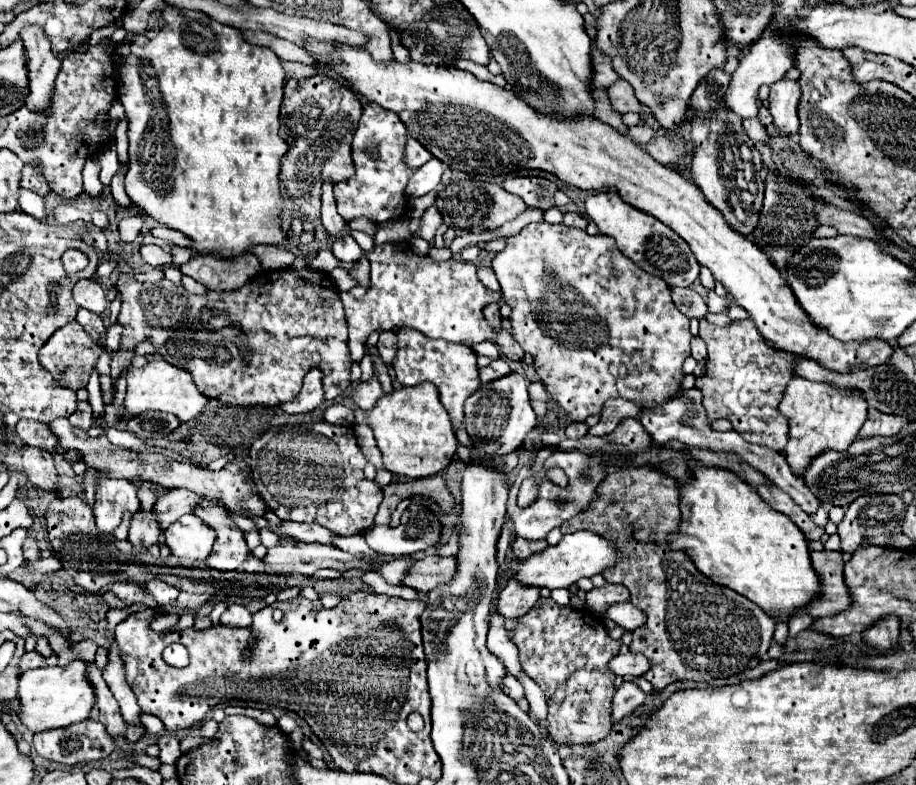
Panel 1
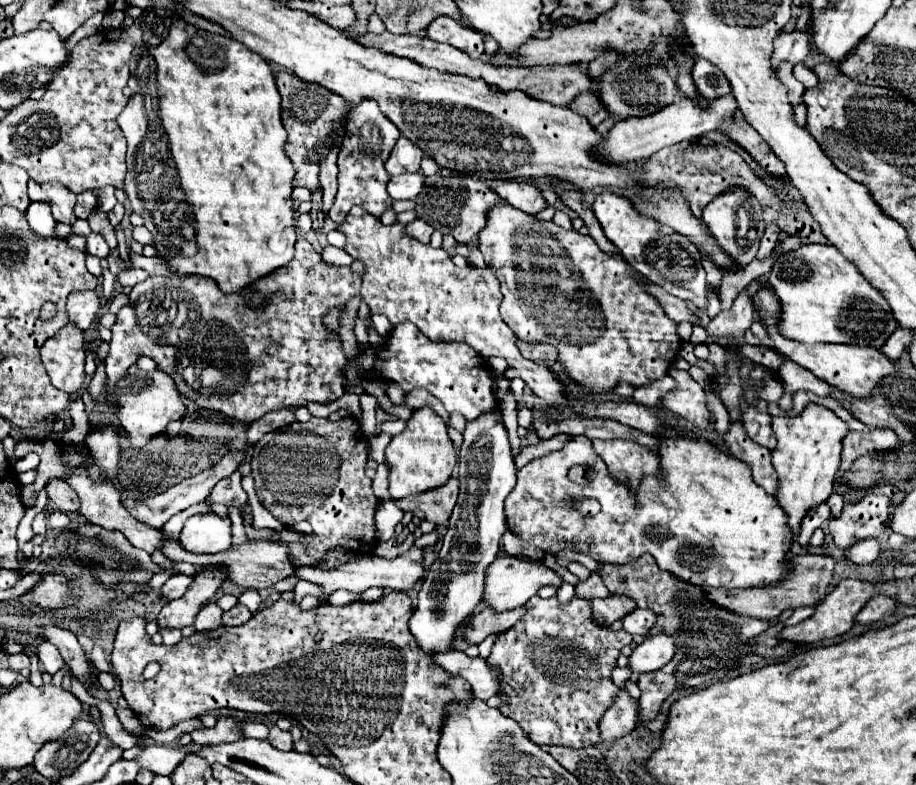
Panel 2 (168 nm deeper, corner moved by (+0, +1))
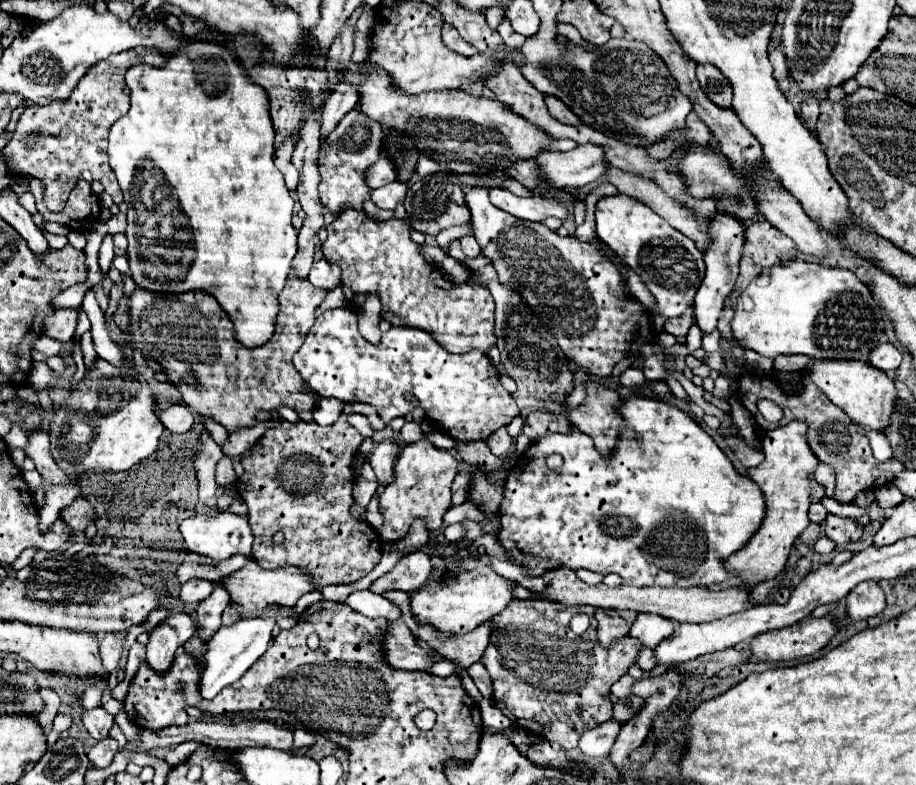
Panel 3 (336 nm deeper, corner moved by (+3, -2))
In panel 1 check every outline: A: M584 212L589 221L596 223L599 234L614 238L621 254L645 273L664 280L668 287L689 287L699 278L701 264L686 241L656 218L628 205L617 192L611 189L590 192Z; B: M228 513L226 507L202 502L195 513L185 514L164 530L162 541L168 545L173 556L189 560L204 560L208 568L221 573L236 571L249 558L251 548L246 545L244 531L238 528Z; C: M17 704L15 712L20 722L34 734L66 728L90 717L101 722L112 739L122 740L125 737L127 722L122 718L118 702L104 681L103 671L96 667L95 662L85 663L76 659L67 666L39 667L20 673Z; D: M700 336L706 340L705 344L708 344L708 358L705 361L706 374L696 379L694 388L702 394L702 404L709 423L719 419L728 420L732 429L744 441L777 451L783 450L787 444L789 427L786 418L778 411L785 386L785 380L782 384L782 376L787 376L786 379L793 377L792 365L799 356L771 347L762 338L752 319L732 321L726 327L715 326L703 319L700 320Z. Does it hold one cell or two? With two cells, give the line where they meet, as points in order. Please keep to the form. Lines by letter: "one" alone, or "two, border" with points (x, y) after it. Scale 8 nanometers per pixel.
A: one
B: two, border (194, 515), (201, 518), (215, 533), (212, 549), (205, 560)
C: two, border (85, 663), (84, 677), (94, 693), (93, 706), (89, 716)
D: one

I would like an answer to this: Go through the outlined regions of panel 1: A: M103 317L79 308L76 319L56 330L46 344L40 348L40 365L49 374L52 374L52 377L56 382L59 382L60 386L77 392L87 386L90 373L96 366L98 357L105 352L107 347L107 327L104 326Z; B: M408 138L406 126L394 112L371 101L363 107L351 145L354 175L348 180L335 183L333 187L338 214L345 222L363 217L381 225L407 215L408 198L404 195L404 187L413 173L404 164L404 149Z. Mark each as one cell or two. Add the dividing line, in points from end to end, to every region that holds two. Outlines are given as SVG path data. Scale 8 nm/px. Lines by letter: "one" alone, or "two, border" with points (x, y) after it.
A: two, border (76, 319), (75, 321), (83, 331), (101, 347), (105, 348)
B: one

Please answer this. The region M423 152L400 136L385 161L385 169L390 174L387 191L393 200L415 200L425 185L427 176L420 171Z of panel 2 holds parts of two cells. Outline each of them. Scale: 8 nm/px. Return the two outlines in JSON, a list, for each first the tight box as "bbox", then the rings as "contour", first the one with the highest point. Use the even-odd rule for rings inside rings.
[{"bbox":[385,136,422,176],"contour":[[[400,136],[385,161],[385,169],[390,176],[416,173],[421,168],[422,158],[421,149],[408,138]]]},{"bbox":[387,170,427,200],"contour":[[[420,170],[416,173],[391,176],[387,191],[393,200],[415,200],[425,185],[427,176]]]}]

